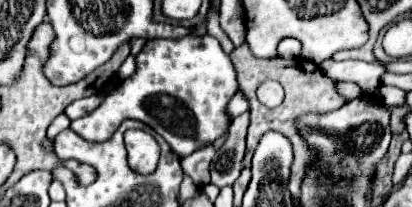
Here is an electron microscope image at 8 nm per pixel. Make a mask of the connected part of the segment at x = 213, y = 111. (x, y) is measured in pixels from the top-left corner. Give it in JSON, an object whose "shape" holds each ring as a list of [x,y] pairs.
{"shape":[[[214,37],[150,39],[136,55],[134,75],[124,79],[114,93],[106,95],[88,117],[72,121],[70,129],[86,141],[100,143],[108,140],[124,119],[138,119],[162,135],[170,149],[184,159],[226,133],[230,121],[224,111],[236,91],[234,65]]]}

